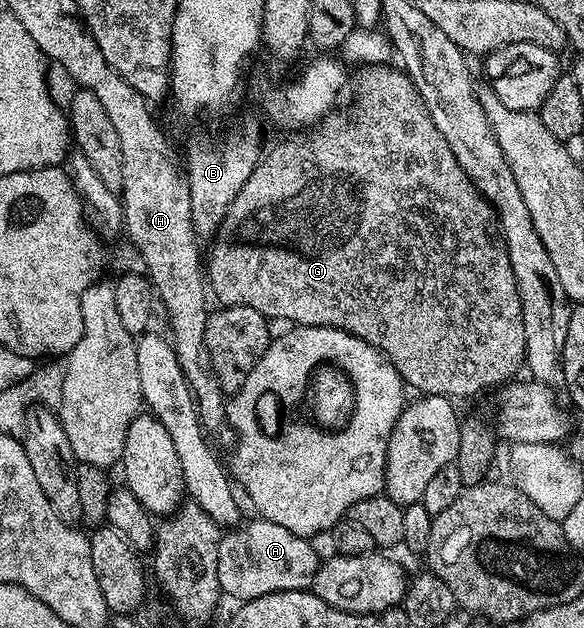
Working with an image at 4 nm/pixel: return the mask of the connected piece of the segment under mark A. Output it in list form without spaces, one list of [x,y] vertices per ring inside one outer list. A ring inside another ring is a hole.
[[[254,518],[254,523],[226,530],[219,541],[219,585],[236,601],[263,597],[276,591],[304,591],[312,588],[319,558],[310,540],[291,533],[270,519]]]

